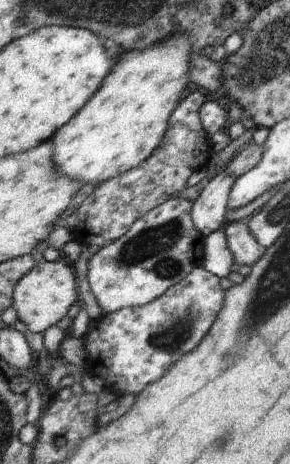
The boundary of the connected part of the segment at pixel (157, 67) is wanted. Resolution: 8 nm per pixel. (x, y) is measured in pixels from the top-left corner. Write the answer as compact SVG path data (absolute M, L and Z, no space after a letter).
M176 33L166 41L146 47L144 51L130 51L122 55L120 61L112 67L112 73L104 79L100 91L72 121L56 131L52 139L56 169L74 181L80 181L82 185L94 183L97 186L120 176L120 173L143 165L164 140L172 113L175 113L180 104L186 87L192 83L190 67L192 45L186 33Z

